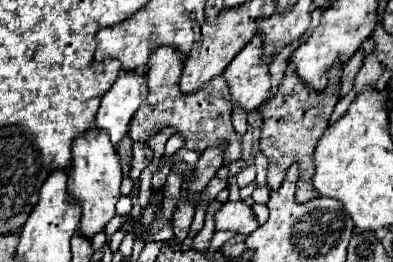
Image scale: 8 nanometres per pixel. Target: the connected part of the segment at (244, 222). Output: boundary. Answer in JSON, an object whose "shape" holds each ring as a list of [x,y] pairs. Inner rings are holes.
{"shape":[[[225,201],[223,207],[215,213],[215,231],[237,231],[249,235],[259,227],[253,211],[243,201]]]}

